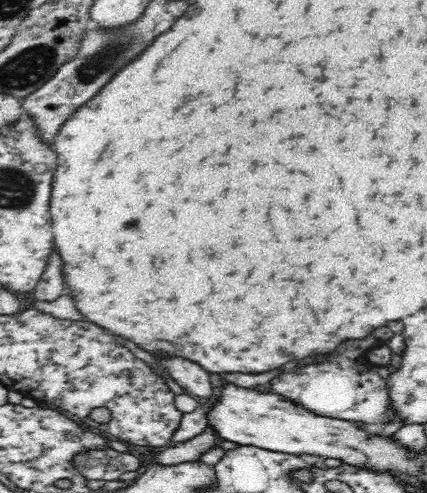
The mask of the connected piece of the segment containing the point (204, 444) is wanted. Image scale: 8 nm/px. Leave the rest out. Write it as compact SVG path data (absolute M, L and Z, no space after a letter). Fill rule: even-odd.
M208 425L202 434L160 451L152 462L166 466L174 466L180 462L196 462L196 460L200 461L204 452L216 446L218 446L218 433L212 425Z

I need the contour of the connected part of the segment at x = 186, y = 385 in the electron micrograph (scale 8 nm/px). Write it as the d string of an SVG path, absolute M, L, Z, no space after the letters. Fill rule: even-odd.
M172 358L166 364L160 362L161 365L168 368L167 372L183 390L192 392L192 396L197 396L201 401L206 401L215 396L214 386L210 382L210 374L206 370L202 370L198 364L184 360L184 358Z

